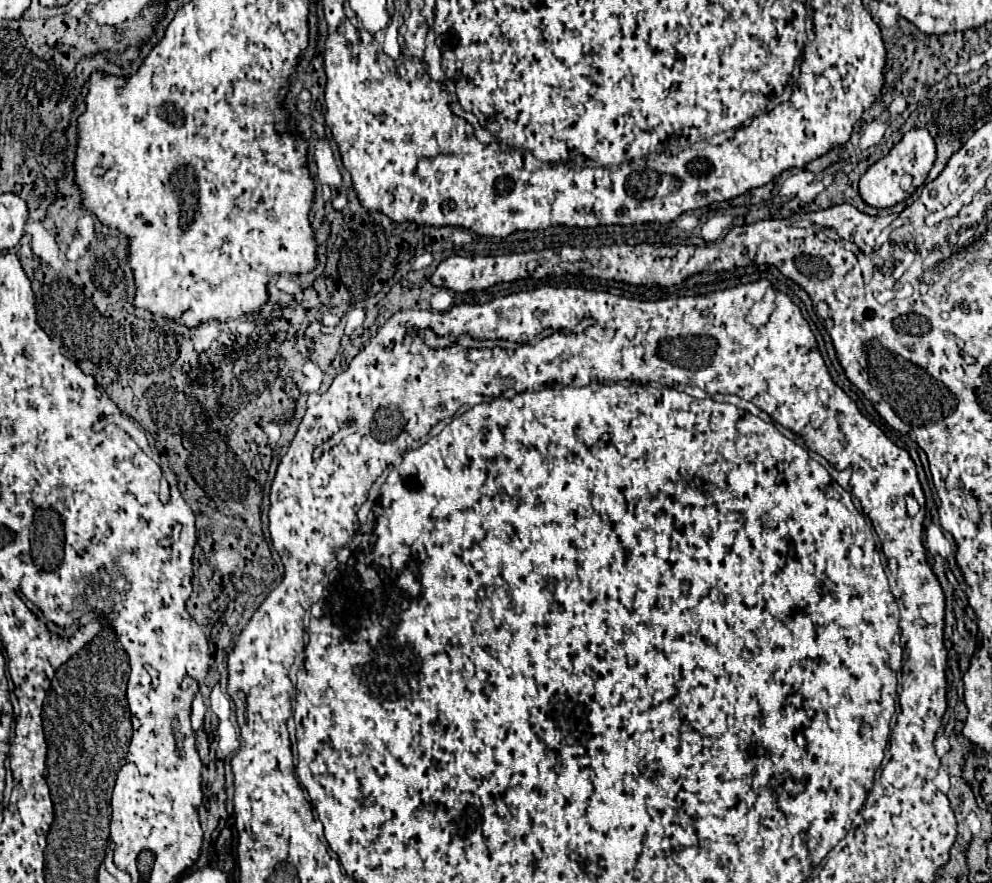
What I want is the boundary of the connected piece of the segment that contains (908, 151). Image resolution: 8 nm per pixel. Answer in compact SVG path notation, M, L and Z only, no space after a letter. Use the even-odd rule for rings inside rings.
M913 129L903 135L903 139L875 165L867 169L867 173L859 181L859 195L861 199L875 207L875 209L887 209L893 207L899 201L905 201L913 195L917 187L921 187L933 167L935 161L935 141L929 135L927 129Z

